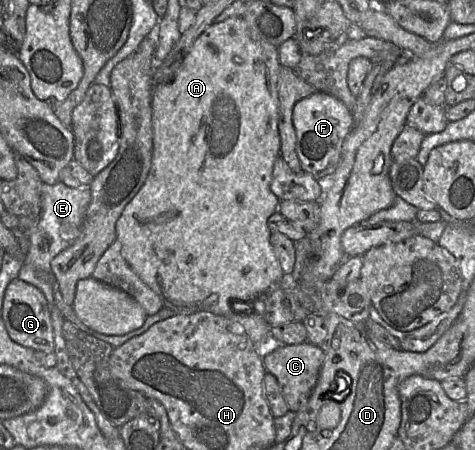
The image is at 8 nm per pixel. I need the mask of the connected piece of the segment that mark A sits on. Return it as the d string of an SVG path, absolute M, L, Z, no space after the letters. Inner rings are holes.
M242 17L228 18L219 23L213 23L208 28L206 28L204 32L195 41L189 53L184 57L183 62L174 78L169 83L160 85L153 91L152 97L153 155L151 168L149 170L148 176L143 186L133 197L133 199L125 206L123 212L121 213L120 217L116 222L116 240L118 240L122 244L121 250L122 256L130 265L130 267L134 270L134 272L141 278L141 280L145 282L155 293L157 293L160 296L164 304L163 307L170 308L176 314L191 314L204 311L211 312L220 316L225 316L229 320L237 322L240 325L242 325L244 327L246 334L250 337L252 342L261 349L266 347L271 341L270 332L272 326L268 324L268 322L264 319L264 317L261 314L257 313L239 314L234 312L234 305L236 308L251 310L252 306L256 304L257 300L262 300L261 297L265 293L269 292L274 287L279 287L280 281L284 275L280 262L271 245L270 242L271 231L268 227L268 218L273 213L278 211L278 206L280 203L280 199L270 189L274 162L276 158L280 155L280 135L278 130L278 91L279 91L280 67L281 66L279 63L278 47L268 42L254 40L251 37L248 26Z

